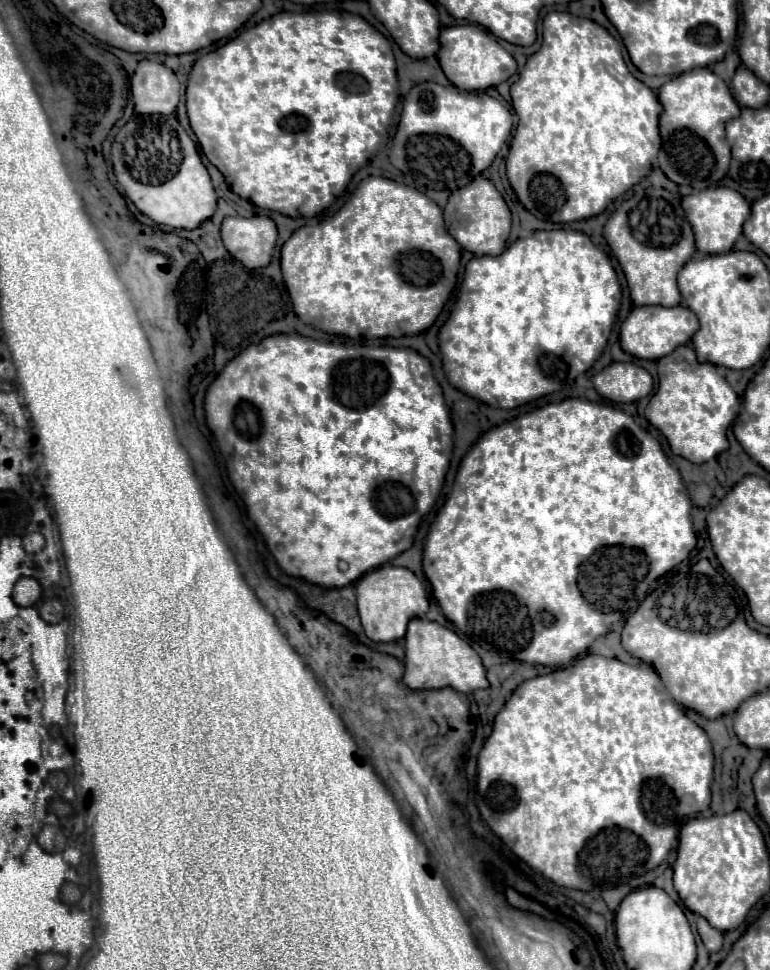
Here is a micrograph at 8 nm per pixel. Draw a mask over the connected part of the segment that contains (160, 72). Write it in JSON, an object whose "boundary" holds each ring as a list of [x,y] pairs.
{"boundary":[[[141,61],[131,79],[131,93],[137,113],[171,115],[179,103],[179,81],[167,65]]]}

